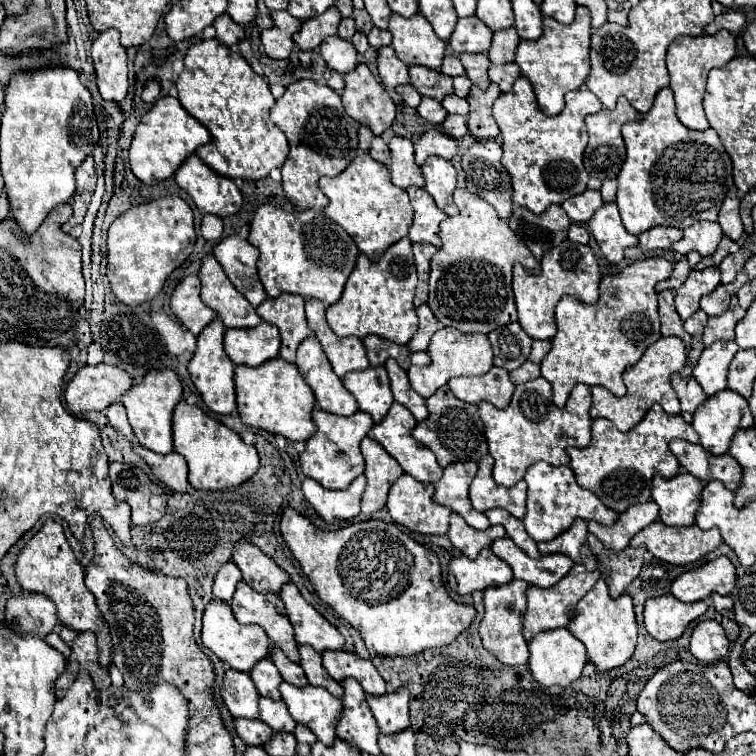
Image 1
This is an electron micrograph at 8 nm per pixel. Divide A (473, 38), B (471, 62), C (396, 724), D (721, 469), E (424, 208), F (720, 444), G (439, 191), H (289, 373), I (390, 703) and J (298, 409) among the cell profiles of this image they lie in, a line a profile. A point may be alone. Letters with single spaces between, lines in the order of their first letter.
A
B
C I
D
E
F
G
H J

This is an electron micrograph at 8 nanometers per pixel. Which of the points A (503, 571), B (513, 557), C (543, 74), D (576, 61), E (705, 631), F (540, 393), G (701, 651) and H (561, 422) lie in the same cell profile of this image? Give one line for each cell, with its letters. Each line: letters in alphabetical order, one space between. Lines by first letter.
A
B
C D
E G
F H

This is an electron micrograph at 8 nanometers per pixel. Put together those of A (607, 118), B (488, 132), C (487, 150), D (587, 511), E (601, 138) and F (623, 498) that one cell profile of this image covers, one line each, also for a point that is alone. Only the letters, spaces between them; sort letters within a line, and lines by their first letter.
A E
B
C
D
F

